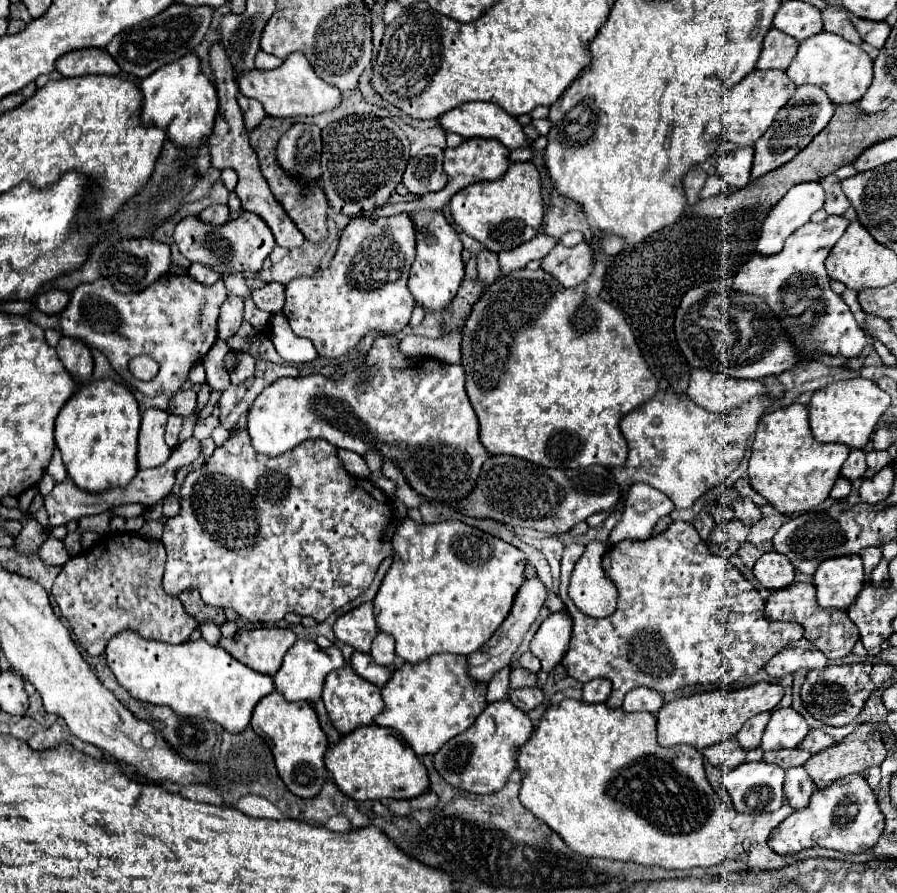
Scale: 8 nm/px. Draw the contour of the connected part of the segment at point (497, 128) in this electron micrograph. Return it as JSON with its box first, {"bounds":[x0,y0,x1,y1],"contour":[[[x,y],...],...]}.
{"bounds":[441,103,531,149],"contour":[[[467,103],[461,105],[445,115],[441,115],[441,127],[449,131],[457,131],[463,137],[485,137],[485,139],[495,139],[503,143],[507,149],[519,149],[519,147],[531,147],[531,141],[527,139],[521,123],[507,115],[501,107],[495,107],[495,103]]]}

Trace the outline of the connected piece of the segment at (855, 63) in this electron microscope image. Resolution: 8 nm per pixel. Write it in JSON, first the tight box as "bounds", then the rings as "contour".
{"bounds":[785,31,873,105],"contour":[[[823,31],[819,35],[805,39],[799,45],[797,57],[793,59],[793,63],[785,73],[797,85],[811,83],[821,87],[835,105],[843,105],[843,103],[857,103],[865,95],[873,79],[873,61],[859,45],[853,45],[839,35]]]}

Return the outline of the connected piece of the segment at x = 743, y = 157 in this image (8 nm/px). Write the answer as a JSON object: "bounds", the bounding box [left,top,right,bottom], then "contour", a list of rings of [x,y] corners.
{"bounds":[717,147,753,189],"contour":[[[743,147],[735,149],[717,159],[717,175],[731,189],[743,189],[751,181],[751,165],[753,165],[753,149]]]}

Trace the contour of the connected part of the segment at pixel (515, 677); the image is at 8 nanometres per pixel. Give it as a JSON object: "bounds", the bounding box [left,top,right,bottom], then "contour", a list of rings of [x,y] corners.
{"bounds":[509,667,535,689],"contour":[[[511,667],[511,677],[509,677],[509,685],[513,689],[519,689],[519,687],[535,687],[535,673],[523,669],[523,667]]]}

